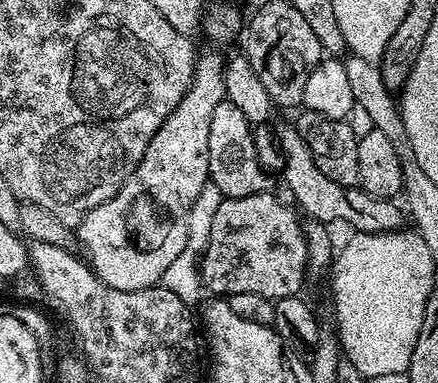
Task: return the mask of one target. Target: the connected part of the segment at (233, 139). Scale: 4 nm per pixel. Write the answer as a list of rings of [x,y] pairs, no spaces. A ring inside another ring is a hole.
[[[228,100],[216,104],[212,112],[212,128],[208,128],[208,148],[210,149],[210,182],[220,188],[223,198],[243,198],[261,194],[267,189],[266,174],[262,171],[262,162],[258,159],[258,150],[254,147],[252,123],[246,119],[244,112]]]

